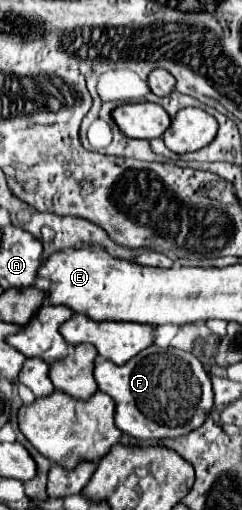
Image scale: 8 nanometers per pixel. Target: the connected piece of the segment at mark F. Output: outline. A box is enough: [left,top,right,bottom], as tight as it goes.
[93,345,213,441]

